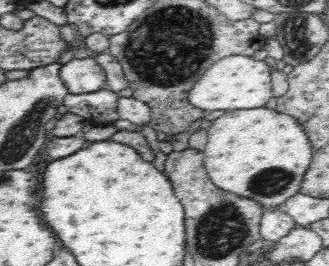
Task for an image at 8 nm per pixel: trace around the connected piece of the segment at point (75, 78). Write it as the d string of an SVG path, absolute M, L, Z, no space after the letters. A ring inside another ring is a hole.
M93 54L68 61L60 68L59 74L70 94L92 93L104 88L105 71L98 65Z

